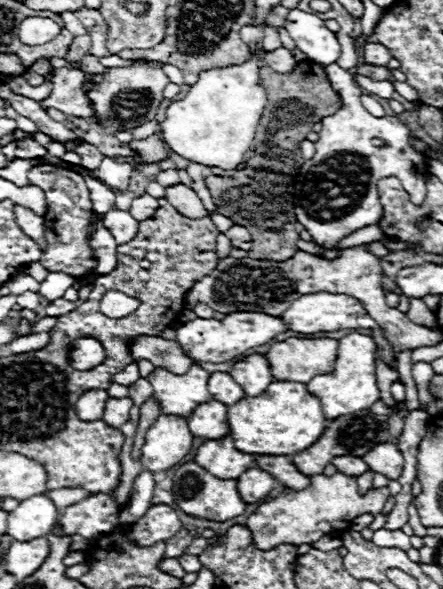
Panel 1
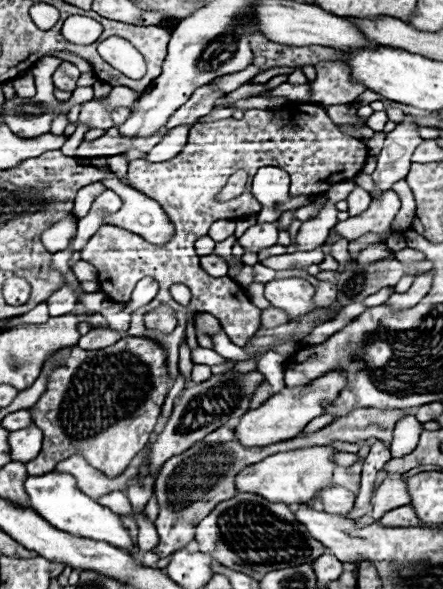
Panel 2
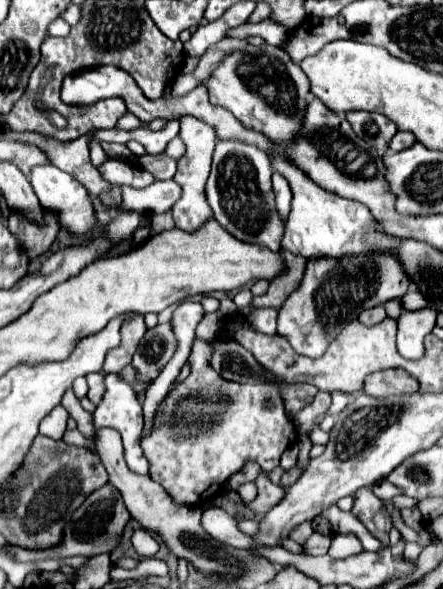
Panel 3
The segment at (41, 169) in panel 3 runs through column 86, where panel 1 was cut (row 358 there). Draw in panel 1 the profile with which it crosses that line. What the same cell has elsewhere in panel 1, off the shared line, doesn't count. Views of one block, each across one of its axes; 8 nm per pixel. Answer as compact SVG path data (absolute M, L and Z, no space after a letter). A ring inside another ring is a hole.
M232 312L226 314L224 320L204 320L196 318L176 328L176 342L194 362L228 362L234 356L244 354L248 348L266 344L276 334L286 332L288 326L284 324L282 316L270 316L262 312Z

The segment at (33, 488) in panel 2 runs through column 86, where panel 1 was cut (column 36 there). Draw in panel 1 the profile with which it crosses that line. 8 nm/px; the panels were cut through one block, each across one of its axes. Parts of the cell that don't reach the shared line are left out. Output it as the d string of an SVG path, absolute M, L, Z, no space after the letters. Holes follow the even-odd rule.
M46 494L28 498L24 502L18 504L18 508L14 508L8 514L8 534L18 540L18 542L28 542L40 536L46 536L58 518L58 510L52 504L50 498L46 498Z

